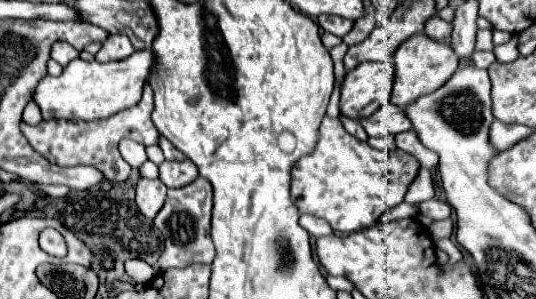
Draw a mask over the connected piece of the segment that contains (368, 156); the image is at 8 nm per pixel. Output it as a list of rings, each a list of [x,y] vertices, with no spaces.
[[[325,116],[319,142],[291,170],[291,198],[301,214],[329,222],[335,232],[357,232],[373,226],[387,210],[401,204],[419,172],[419,160],[403,150],[383,152],[353,138],[339,118]]]

